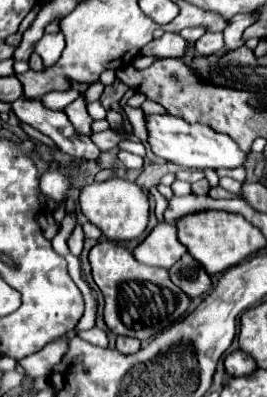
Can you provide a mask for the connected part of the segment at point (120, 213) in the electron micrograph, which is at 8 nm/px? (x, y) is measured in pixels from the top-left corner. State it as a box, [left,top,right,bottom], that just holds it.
[80,178,148,240]

